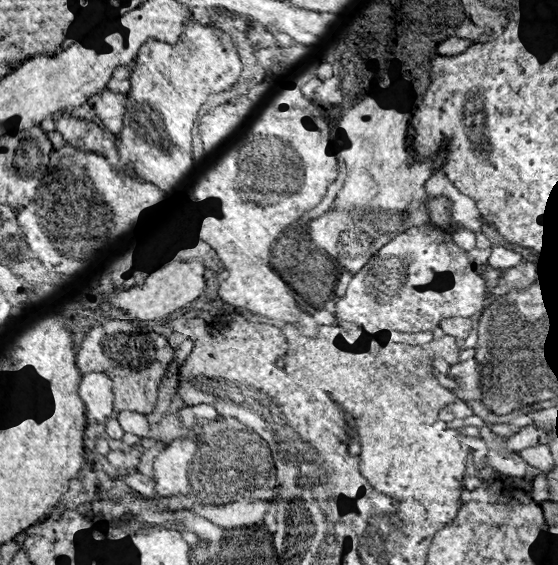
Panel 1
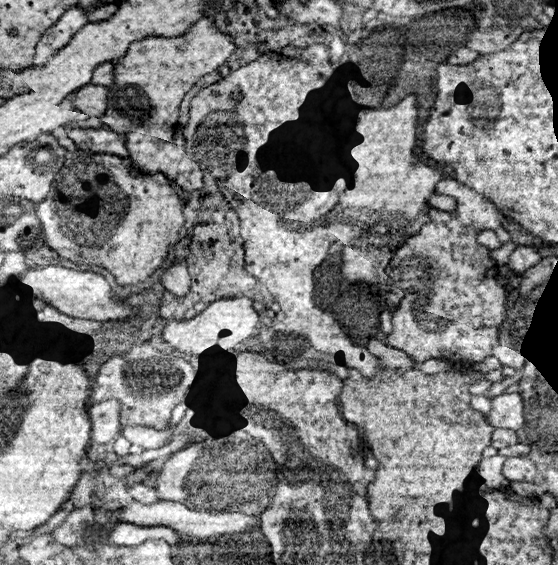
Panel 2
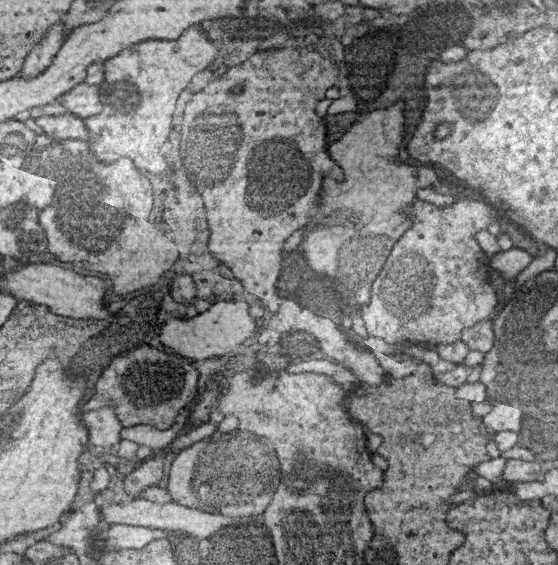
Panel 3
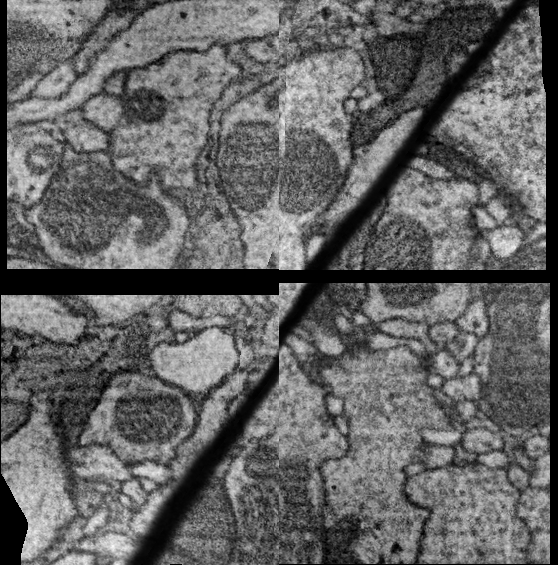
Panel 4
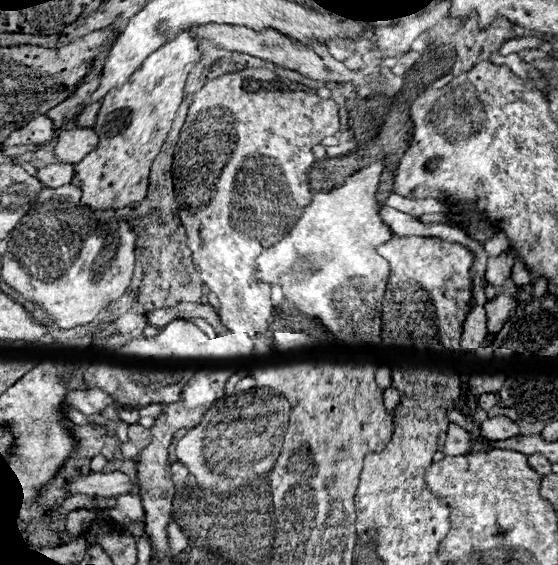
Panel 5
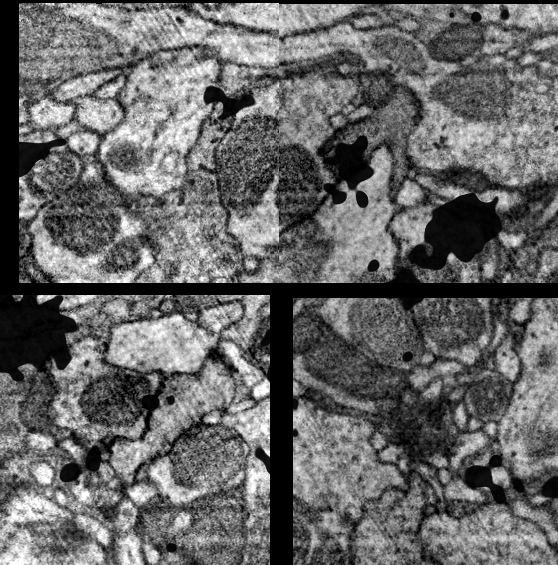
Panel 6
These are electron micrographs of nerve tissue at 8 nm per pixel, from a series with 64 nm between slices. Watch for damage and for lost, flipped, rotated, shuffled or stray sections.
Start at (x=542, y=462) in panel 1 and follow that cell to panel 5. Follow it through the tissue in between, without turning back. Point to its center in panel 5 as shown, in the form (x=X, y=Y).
(x=555, y=431)

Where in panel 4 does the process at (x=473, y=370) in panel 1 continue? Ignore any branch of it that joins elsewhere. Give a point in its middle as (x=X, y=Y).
(x=462, y=390)

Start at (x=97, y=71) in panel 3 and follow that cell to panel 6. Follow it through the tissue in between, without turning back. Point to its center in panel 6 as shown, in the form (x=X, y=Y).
(x=112, y=90)

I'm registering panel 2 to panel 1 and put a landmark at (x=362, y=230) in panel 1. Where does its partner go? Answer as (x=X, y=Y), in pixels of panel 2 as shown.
(x=378, y=231)

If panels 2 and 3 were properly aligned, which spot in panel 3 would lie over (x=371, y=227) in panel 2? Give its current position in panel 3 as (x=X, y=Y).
(x=367, y=226)

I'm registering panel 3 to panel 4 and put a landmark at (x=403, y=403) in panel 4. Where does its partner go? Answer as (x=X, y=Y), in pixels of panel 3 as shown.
(x=440, y=435)

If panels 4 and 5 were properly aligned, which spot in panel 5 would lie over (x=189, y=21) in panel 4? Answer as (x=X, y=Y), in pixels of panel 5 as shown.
(x=165, y=16)

